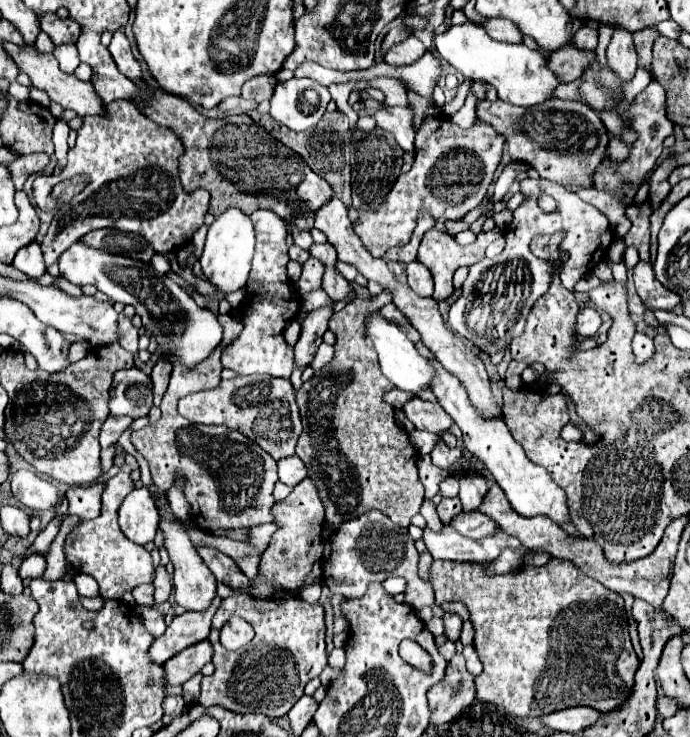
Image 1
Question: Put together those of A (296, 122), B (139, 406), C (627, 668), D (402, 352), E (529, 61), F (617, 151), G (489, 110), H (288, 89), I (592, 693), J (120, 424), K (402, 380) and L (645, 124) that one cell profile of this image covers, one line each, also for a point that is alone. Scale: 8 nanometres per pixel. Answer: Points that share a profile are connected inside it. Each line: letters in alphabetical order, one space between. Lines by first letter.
A H
B
C I
D K
E
F
G
J
L

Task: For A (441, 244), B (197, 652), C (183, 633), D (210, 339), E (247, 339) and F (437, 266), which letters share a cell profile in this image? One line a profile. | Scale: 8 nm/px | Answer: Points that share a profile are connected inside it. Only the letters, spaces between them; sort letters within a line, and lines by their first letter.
A F
B
C
D
E

